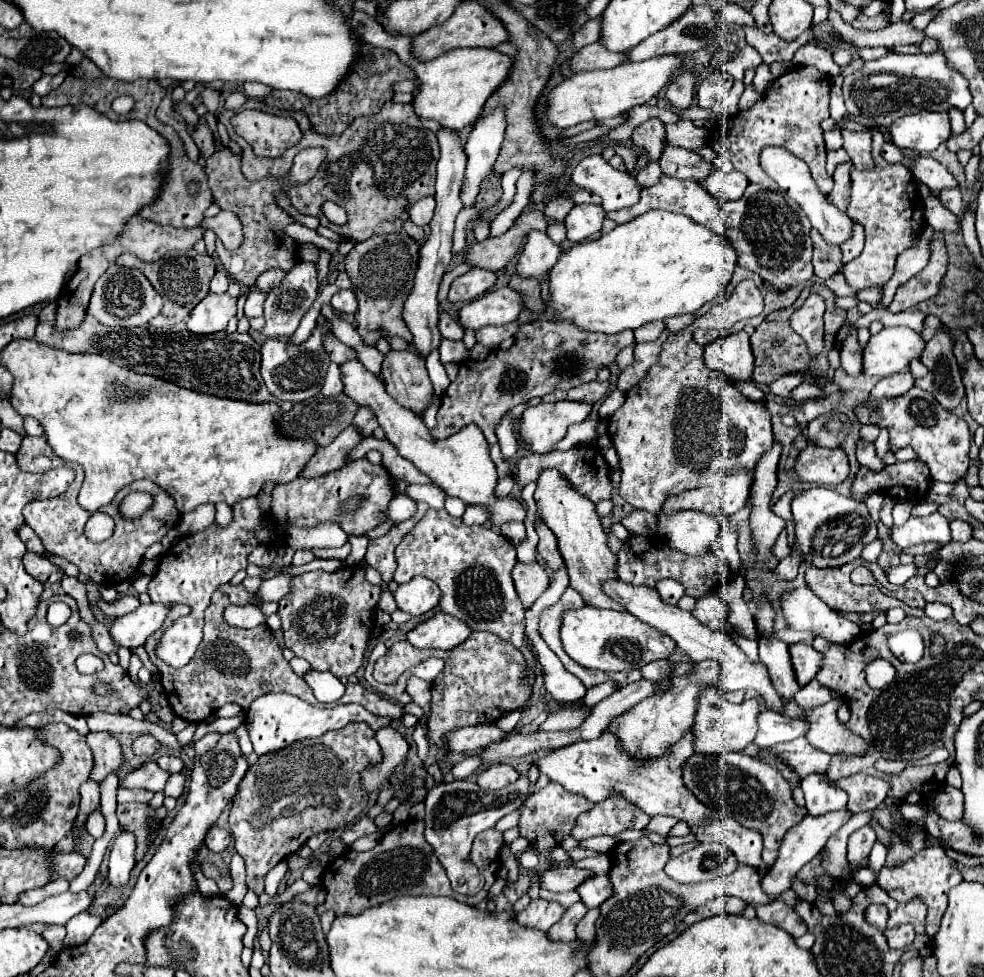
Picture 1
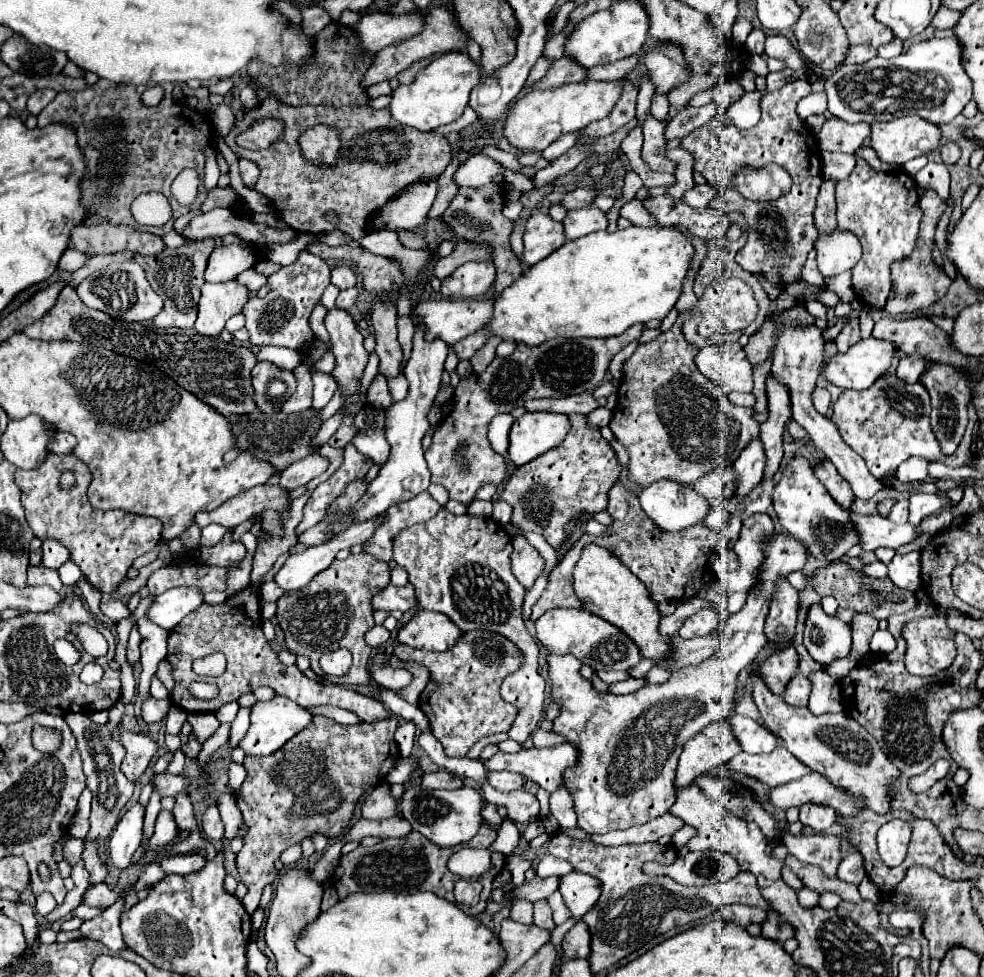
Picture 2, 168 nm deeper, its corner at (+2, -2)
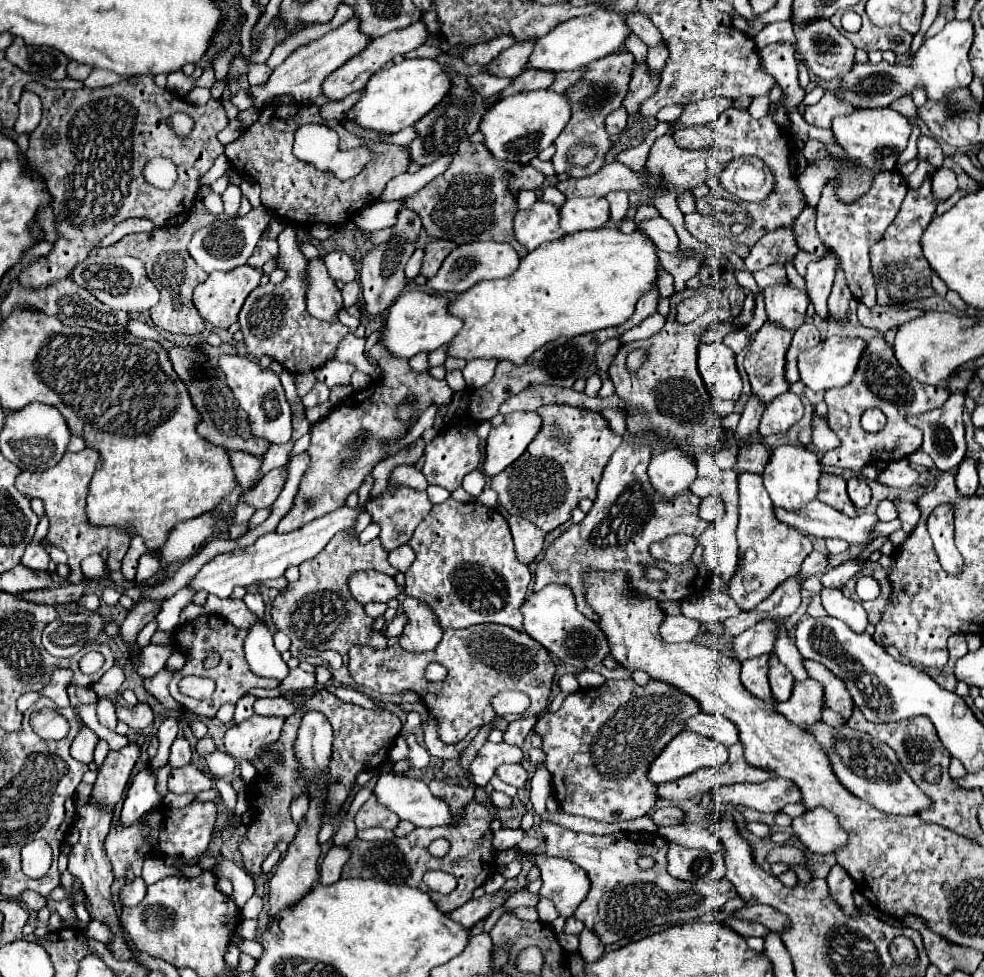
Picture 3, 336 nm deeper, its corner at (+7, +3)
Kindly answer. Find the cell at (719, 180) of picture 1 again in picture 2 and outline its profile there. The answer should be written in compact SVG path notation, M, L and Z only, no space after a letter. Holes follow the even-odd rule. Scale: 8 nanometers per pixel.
M703 184L703 186L695 186L693 190L687 190L685 196L683 196L683 202L687 206L691 206L691 208L695 208L695 206L703 208L703 206L709 206L709 202L715 196L717 196L717 190L713 186L709 186L709 184Z

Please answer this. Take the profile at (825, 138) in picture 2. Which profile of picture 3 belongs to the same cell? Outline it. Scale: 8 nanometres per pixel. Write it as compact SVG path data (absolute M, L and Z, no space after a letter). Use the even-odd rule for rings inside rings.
M826 91L824 97L816 103L816 105L810 105L806 107L804 111L804 119L806 123L810 125L816 125L816 127L822 127L822 129L830 129L832 125L832 119L836 115L850 115L854 109L846 103L842 103L834 91Z

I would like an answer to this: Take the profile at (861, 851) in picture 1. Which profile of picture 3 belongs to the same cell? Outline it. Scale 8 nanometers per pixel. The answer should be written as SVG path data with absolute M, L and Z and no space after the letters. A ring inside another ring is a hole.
M834 865L830 869L830 875L826 877L828 887L832 897L840 903L840 907L846 913L858 913L858 909L854 907L854 899L852 899L852 891L854 891L854 881L852 877L846 873L846 869L842 869L840 865Z

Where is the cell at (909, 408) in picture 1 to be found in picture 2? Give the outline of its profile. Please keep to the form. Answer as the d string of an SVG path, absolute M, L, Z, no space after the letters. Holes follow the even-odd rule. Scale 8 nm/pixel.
M883 374L867 390L841 392L841 396L837 398L837 402L833 406L831 420L837 424L837 430L843 438L843 442L847 446L851 446L857 454L861 454L869 472L875 478L881 478L885 474L893 474L897 470L897 466L911 456L921 456L925 460L939 460L943 456L939 450L939 444L935 442L935 436L931 434L931 428L929 428L929 412L931 412L929 392L921 382L907 384L907 382L899 380L895 374Z

